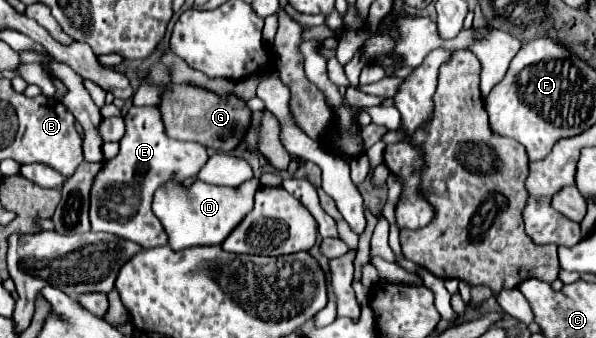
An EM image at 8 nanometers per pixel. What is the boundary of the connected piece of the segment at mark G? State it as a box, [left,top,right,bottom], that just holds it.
[146,62,252,154]

